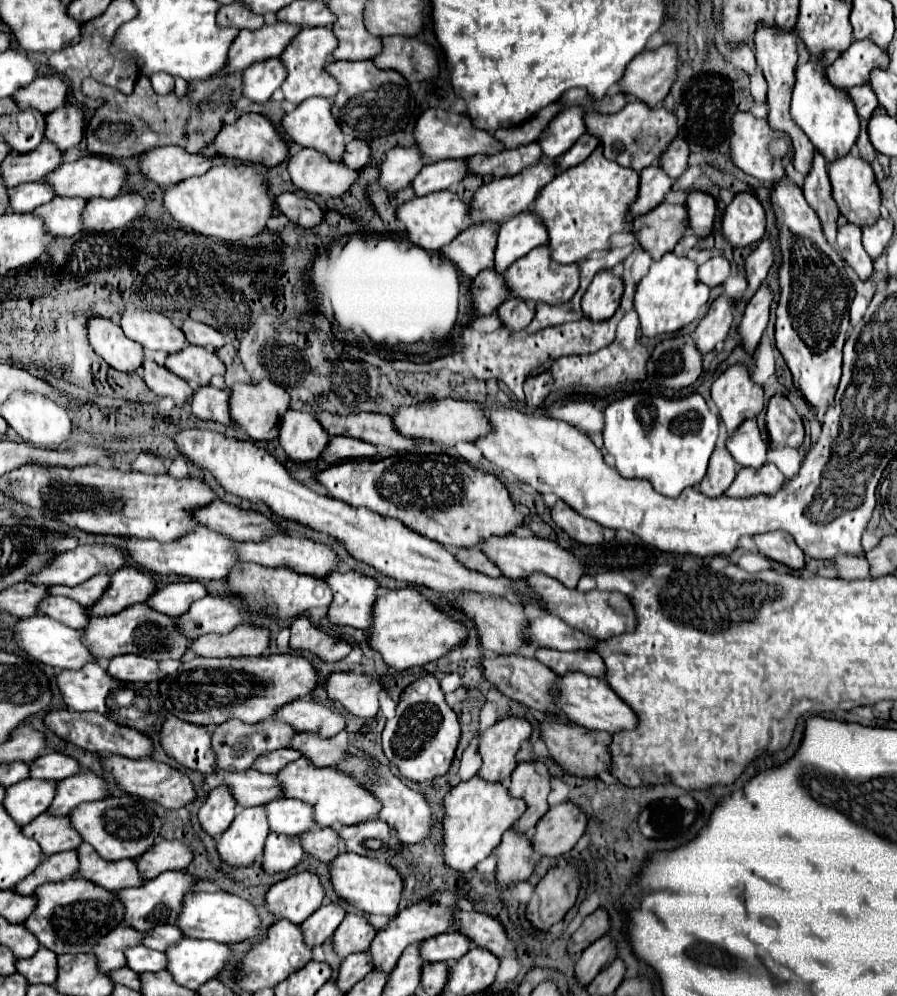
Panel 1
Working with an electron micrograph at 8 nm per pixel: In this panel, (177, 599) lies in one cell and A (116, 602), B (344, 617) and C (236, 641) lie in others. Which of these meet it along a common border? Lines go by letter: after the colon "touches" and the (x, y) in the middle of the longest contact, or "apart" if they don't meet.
A: touches (151, 593)
B: apart
C: apart

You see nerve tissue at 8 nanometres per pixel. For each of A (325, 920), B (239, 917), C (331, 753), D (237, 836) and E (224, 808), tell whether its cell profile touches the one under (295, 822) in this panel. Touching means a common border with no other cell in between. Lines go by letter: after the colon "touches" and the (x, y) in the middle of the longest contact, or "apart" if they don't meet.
A: apart
B: apart
C: apart
D: touches (266, 818)
E: apart

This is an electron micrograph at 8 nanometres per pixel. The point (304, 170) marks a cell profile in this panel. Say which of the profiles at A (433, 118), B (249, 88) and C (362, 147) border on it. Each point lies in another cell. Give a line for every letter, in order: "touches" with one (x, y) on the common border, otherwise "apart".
A: apart
B: apart
C: touches (347, 167)

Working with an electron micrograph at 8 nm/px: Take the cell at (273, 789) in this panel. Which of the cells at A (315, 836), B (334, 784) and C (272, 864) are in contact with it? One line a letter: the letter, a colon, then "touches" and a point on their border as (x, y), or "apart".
A: apart
B: touches (279, 784)
C: apart

